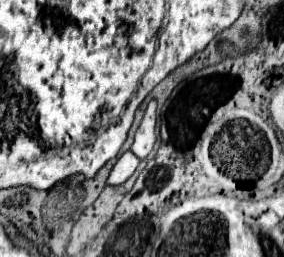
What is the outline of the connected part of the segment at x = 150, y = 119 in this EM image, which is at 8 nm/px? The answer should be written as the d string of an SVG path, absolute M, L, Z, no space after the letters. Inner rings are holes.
M152 99L146 107L144 119L136 131L134 137L134 145L132 145L132 153L136 153L138 157L148 157L148 153L152 151L156 143L156 99Z

